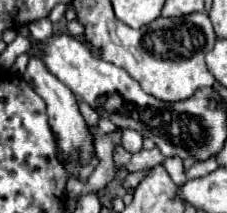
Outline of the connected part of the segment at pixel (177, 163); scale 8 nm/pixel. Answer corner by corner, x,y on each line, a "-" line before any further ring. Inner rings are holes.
179,156
167,158
167,160
163,162
163,166
165,166
165,170
167,170
169,176
171,176
171,180
173,180
177,186
187,180
187,178
185,178
185,172
183,172
183,158
179,158

